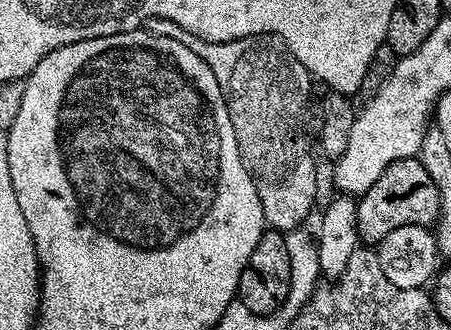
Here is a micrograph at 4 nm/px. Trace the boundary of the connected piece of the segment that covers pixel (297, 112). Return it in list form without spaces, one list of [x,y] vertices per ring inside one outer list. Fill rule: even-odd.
[[[151,18],[145,29],[153,36],[165,36],[197,52],[217,76],[223,99],[237,136],[237,148],[247,171],[251,173],[261,200],[264,223],[280,232],[293,231],[307,206],[316,204],[319,178],[315,175],[313,142],[303,131],[303,113],[311,94],[313,79],[309,71],[289,52],[283,39],[273,34],[254,34],[228,42],[206,42],[193,32],[185,32],[173,20]]]

